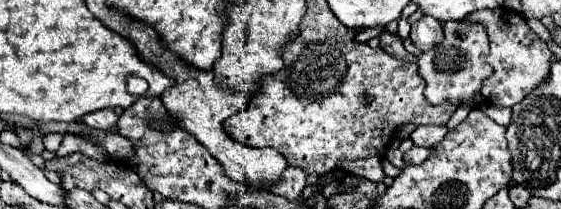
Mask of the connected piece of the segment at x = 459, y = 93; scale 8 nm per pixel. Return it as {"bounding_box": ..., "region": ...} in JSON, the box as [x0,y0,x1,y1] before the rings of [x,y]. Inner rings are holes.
{"bounding_box":[417,22,493,106],"region":[[[443,22],[445,38],[435,48],[423,52],[417,58],[419,74],[425,78],[425,98],[437,106],[441,102],[451,102],[453,106],[477,106],[475,96],[481,92],[483,82],[493,74],[493,68],[481,60],[481,54],[489,48],[487,32],[481,24],[469,22]]]}

